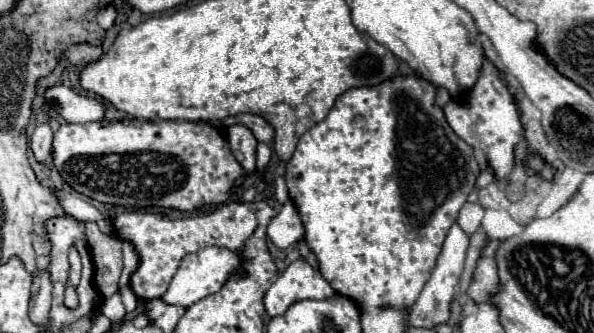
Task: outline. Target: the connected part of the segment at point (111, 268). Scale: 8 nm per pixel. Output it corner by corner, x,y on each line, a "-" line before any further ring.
93,222
83,224
85,224
85,240
89,244
93,260
93,284
105,302
119,290
119,276
123,268
121,240
107,238
103,232
99,232
97,224

